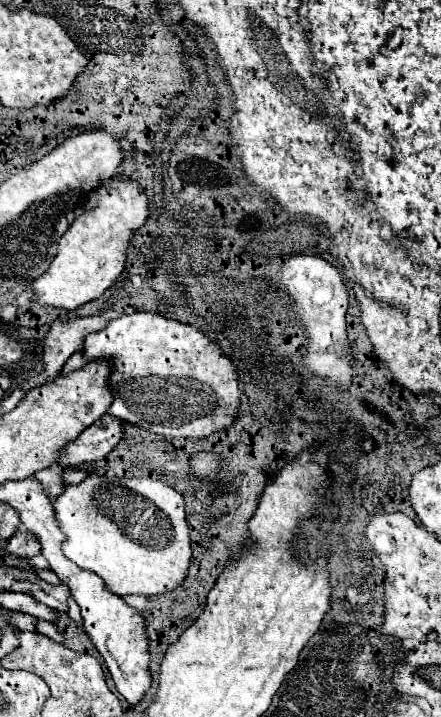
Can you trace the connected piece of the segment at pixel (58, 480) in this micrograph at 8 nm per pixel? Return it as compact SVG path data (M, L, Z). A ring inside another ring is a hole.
M52 465L48 469L42 469L34 475L34 479L40 481L42 489L46 489L48 497L50 499L56 499L58 493L64 489L64 483L62 483L62 467L58 469L58 465Z

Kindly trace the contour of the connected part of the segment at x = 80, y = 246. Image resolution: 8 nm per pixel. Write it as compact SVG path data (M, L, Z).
M108 181L92 193L86 205L84 213L74 219L58 241L58 255L46 273L28 285L28 291L34 295L34 303L74 311L80 305L98 299L122 273L124 253L132 231L142 227L148 217L148 199L144 191L134 181L120 181L118 185Z

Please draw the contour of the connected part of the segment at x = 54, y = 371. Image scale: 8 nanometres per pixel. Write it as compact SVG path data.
M94 315L94 317L84 317L84 319L80 317L80 319L72 319L72 321L54 321L42 341L44 369L36 377L24 379L20 383L22 391L28 393L30 389L36 389L40 385L54 381L62 373L62 367L66 365L70 355L74 355L76 351L82 349L84 335L102 329L106 323L108 323L108 319L104 315Z

